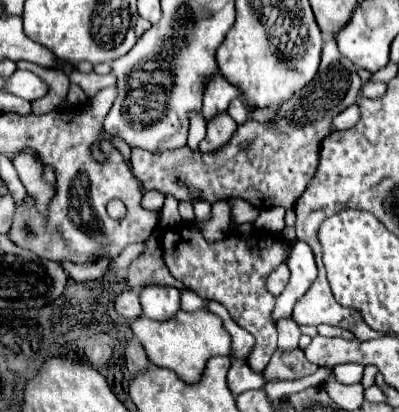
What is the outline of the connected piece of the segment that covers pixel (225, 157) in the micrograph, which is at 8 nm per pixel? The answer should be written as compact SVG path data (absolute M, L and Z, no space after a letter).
M327 40L321 54L321 66L317 76L293 96L281 104L277 120L271 124L259 124L247 120L237 128L229 146L221 148L213 156L191 154L189 148L177 152L153 154L147 150L131 150L131 170L145 190L159 190L173 194L177 200L203 198L209 204L237 196L251 202L255 208L293 206L301 192L307 188L319 160L319 144L331 134L331 120L351 104L361 90L363 82L357 76L357 68L351 60L341 56L335 40Z

